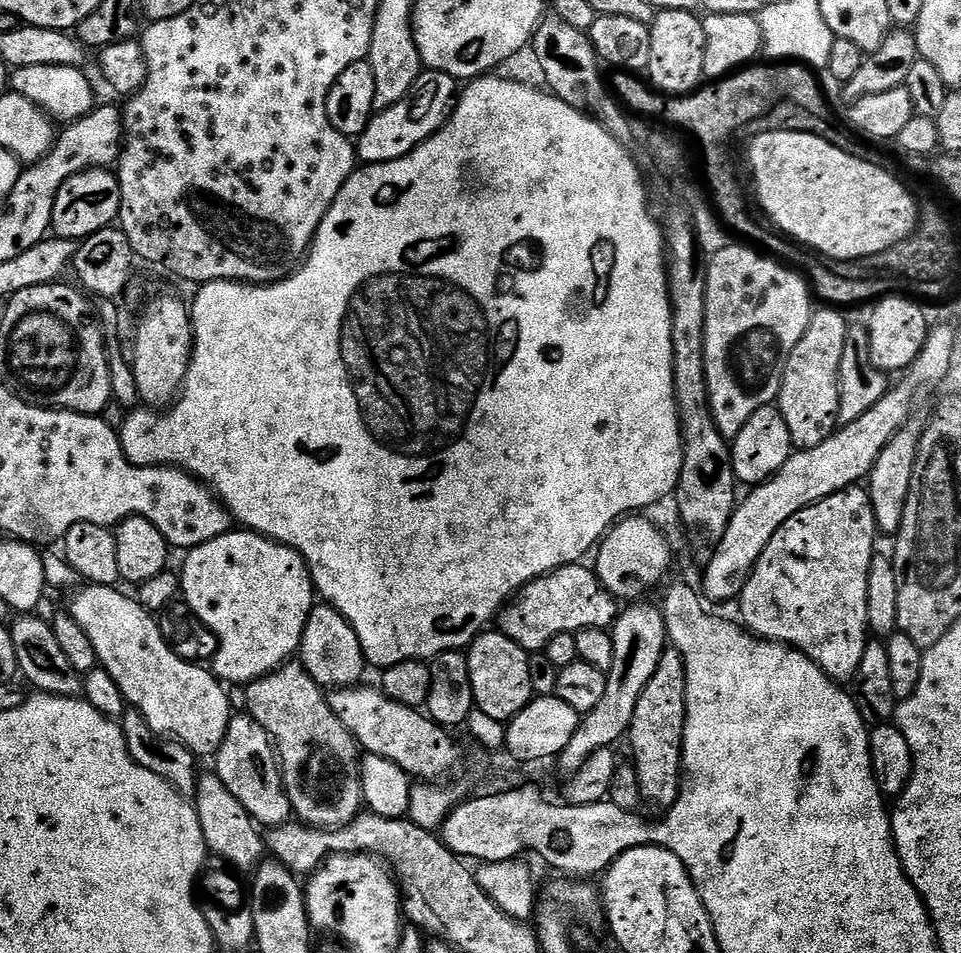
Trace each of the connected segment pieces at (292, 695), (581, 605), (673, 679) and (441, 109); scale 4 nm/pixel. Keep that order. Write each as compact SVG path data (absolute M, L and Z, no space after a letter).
M289 662L284 667L254 680L244 688L246 694L247 715L268 731L276 749L280 765L280 777L284 783L284 792L292 804L292 811L299 823L310 828L335 830L345 828L360 815L364 804L362 782L360 781L360 764L362 749L356 740L338 722L334 710L328 704L325 689L316 684L299 662Z
M583 563L567 564L520 589L507 604L504 605L498 617L498 630L506 638L510 638L518 646L522 646L529 654L543 653L550 638L558 638L558 634L575 634L587 628L611 629L616 623L618 607L613 593L607 592L600 579L596 577L591 567L584 568Z
M665 650L658 662L658 670L654 670L654 678L646 682L646 690L638 698L634 706L634 718L630 718L630 726L626 744L632 747L632 764L637 785L640 788L640 799L647 804L664 804L670 806L680 794L680 778L682 765L680 750L684 738L684 661L675 650Z
M421 71L414 86L410 86L410 90L402 98L402 102L390 106L384 112L375 113L364 133L355 141L359 163L361 165L385 164L410 154L447 122L457 99L456 77L445 72Z

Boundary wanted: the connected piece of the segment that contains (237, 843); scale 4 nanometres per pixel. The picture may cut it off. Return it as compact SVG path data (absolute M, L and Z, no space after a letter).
M215 774L201 775L196 782L194 807L202 826L204 844L209 853L242 871L251 873L260 867L266 856L266 840L252 815L226 790L222 778Z

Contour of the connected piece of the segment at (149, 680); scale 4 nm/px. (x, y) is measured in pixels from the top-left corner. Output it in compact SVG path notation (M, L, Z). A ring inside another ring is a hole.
M84 586L71 597L73 600L70 615L86 632L90 646L94 646L99 667L105 668L110 678L118 682L118 690L122 690L125 701L144 715L145 722L157 734L164 738L171 737L177 744L183 744L197 758L215 757L220 750L220 744L226 738L228 723L234 715L225 685L207 667L180 660L160 632L157 617L145 610L139 599L132 597L131 600L130 597L123 596L120 590L116 586Z

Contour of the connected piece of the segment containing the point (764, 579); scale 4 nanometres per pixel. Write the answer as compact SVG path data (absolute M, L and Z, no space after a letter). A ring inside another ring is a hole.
M867 487L847 488L798 510L798 514L794 514L794 518L787 520L774 538L770 538L766 550L762 550L758 562L752 567L746 586L740 591L739 619L743 627L759 639L786 644L808 656L833 680L847 681L858 670L864 647L870 642L868 571L876 536L878 529Z

